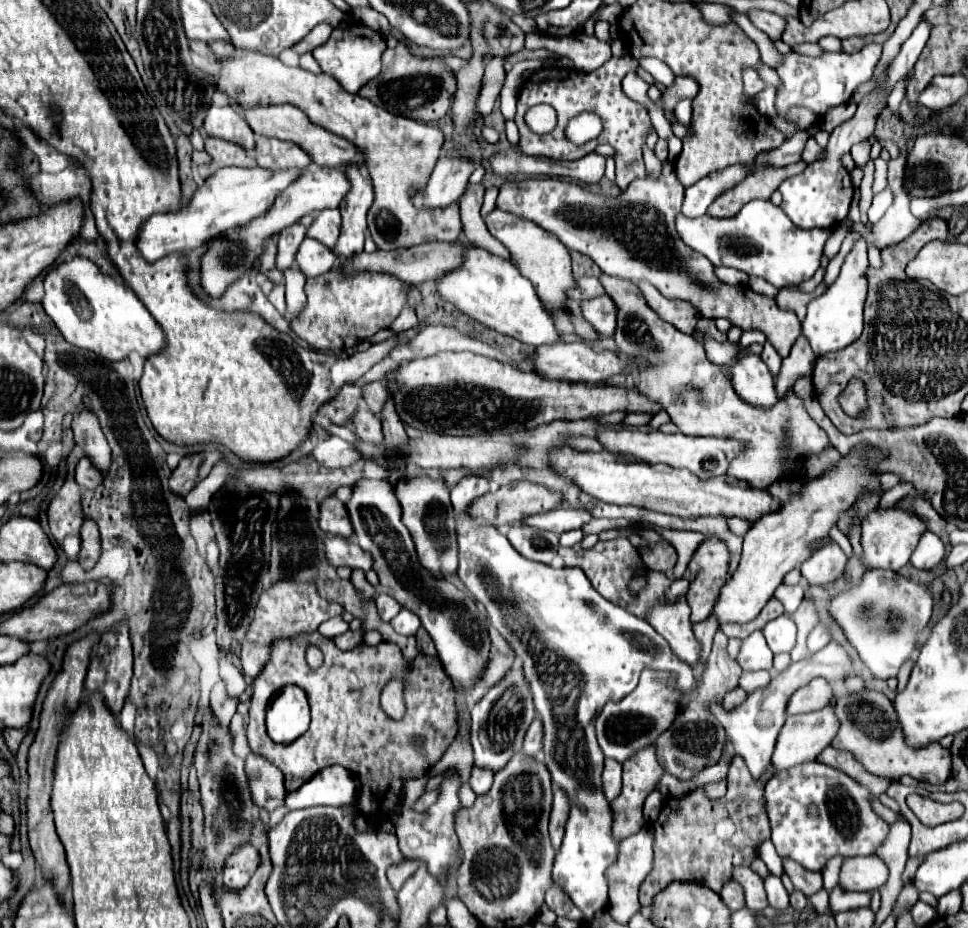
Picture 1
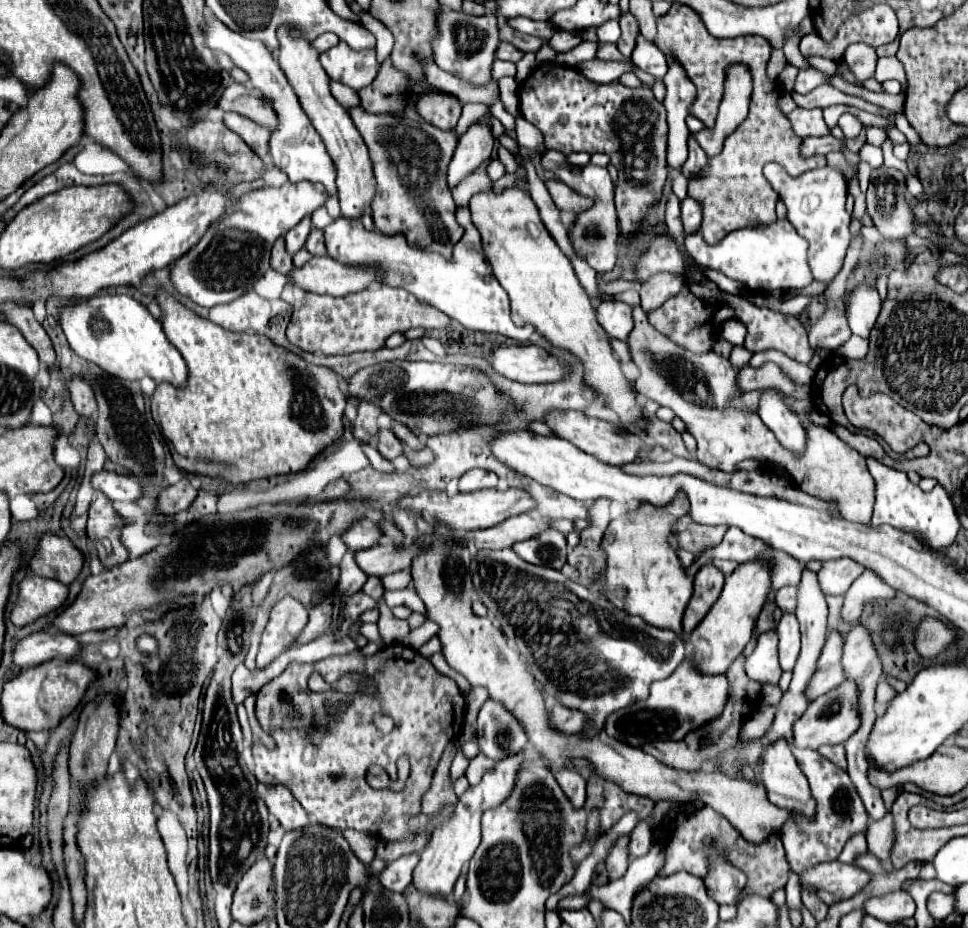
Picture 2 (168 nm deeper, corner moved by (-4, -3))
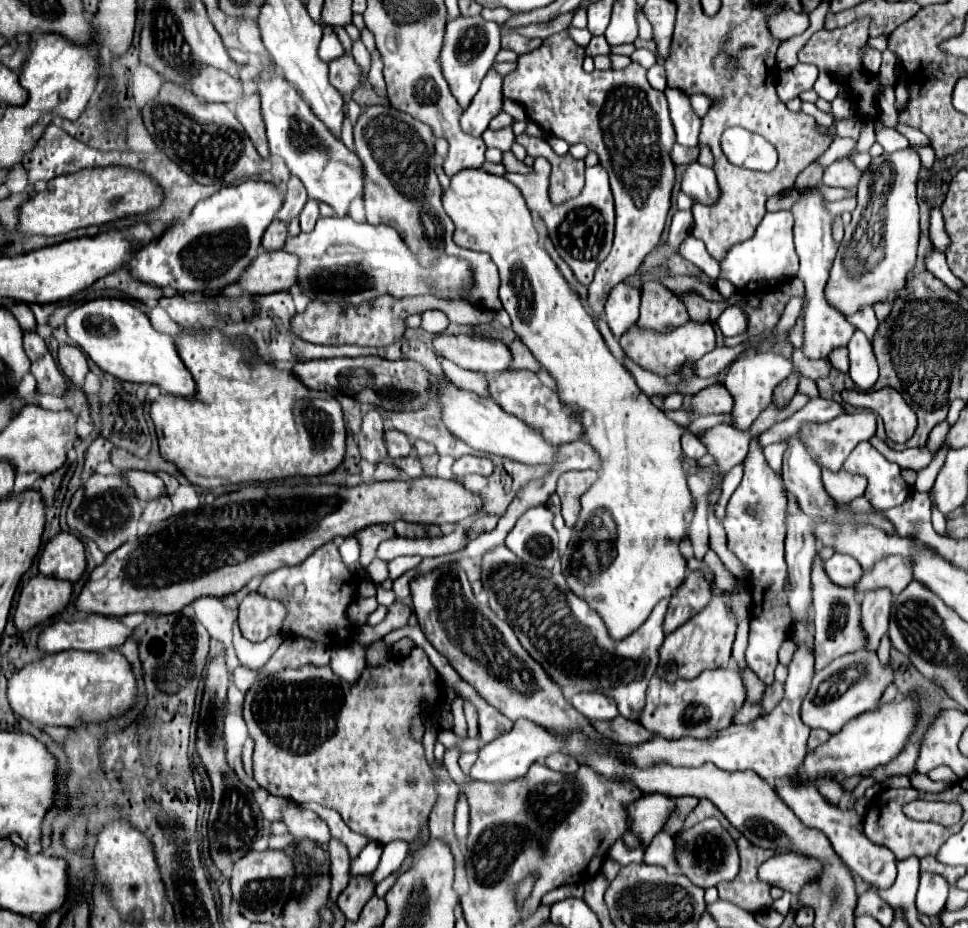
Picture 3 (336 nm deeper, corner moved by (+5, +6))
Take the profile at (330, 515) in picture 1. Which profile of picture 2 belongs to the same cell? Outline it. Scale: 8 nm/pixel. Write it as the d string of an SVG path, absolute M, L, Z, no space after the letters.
M363 519L363 521L355 523L347 533L343 533L341 539L345 541L345 545L351 551L371 549L373 545L379 545L379 541L381 541L381 529L379 529L379 525L375 521Z

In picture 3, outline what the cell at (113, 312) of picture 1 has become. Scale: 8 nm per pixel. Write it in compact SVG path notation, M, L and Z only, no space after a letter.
M96 298L78 306L66 316L66 332L70 340L88 354L104 372L138 384L156 384L162 392L176 396L194 394L192 374L180 360L174 338L154 330L148 316L122 298Z

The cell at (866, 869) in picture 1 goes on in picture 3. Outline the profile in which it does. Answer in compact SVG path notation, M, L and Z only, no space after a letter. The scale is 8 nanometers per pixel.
M784 852L772 856L772 860L766 860L760 866L760 880L798 896L810 880L814 882L822 876L822 870L824 866L816 858L796 852Z

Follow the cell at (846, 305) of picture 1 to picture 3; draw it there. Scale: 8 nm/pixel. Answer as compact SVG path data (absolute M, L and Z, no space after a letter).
M864 306L864 308L860 308L856 314L848 316L848 322L850 322L854 328L862 330L862 332L868 336L868 340L872 340L874 332L876 332L876 328L878 328L878 320L876 320L874 310L872 310L870 306Z

